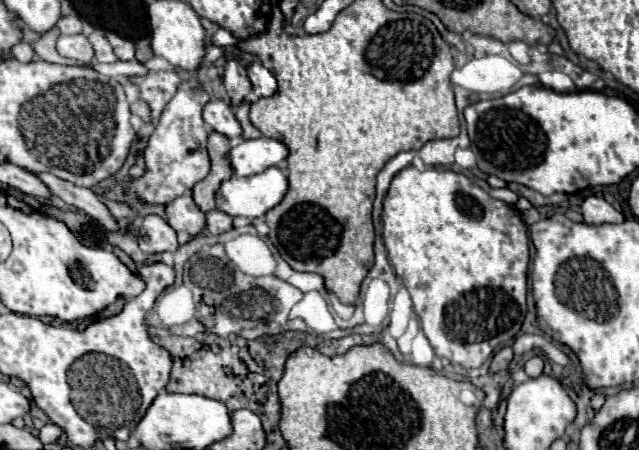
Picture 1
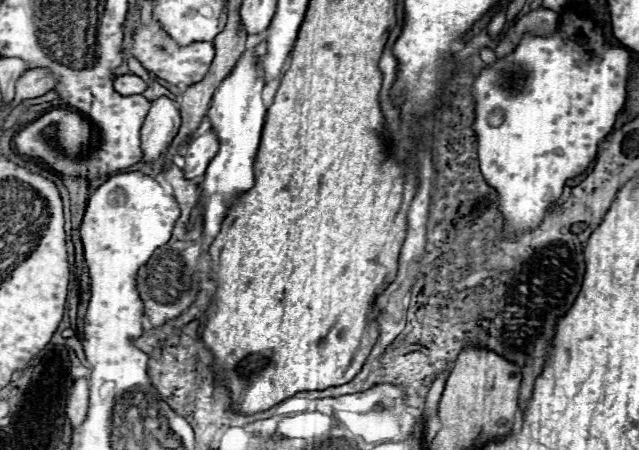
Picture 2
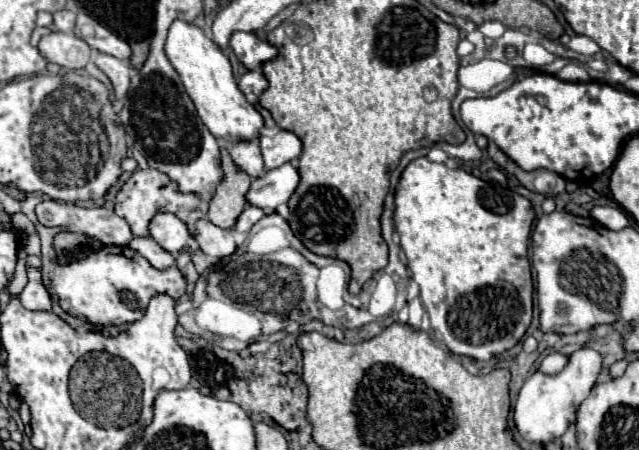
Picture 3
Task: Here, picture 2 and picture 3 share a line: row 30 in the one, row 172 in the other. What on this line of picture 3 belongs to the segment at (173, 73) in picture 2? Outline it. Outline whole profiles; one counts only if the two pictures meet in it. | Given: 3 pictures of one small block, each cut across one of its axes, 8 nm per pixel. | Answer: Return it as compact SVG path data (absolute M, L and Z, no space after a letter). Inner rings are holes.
M146 168L146 170L136 170L126 182L124 186L118 190L116 198L114 198L114 212L118 216L122 216L132 234L134 236L148 236L148 222L152 220L154 214L158 212L180 212L180 210L198 210L202 200L198 200L198 196L190 196L184 192L178 192L178 184L174 184L174 180L170 180L164 172L158 172L154 168Z

